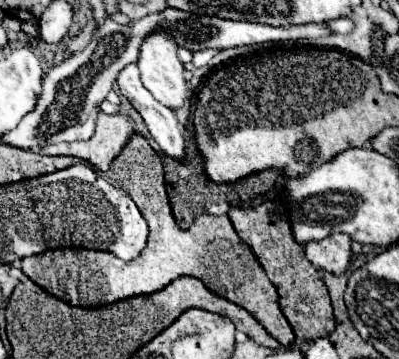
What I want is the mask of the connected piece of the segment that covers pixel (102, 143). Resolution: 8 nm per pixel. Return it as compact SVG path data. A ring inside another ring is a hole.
M100 113L96 119L96 131L88 141L56 143L40 147L40 155L70 155L92 163L98 171L108 171L110 163L120 155L122 147L138 133L132 121L124 115Z

